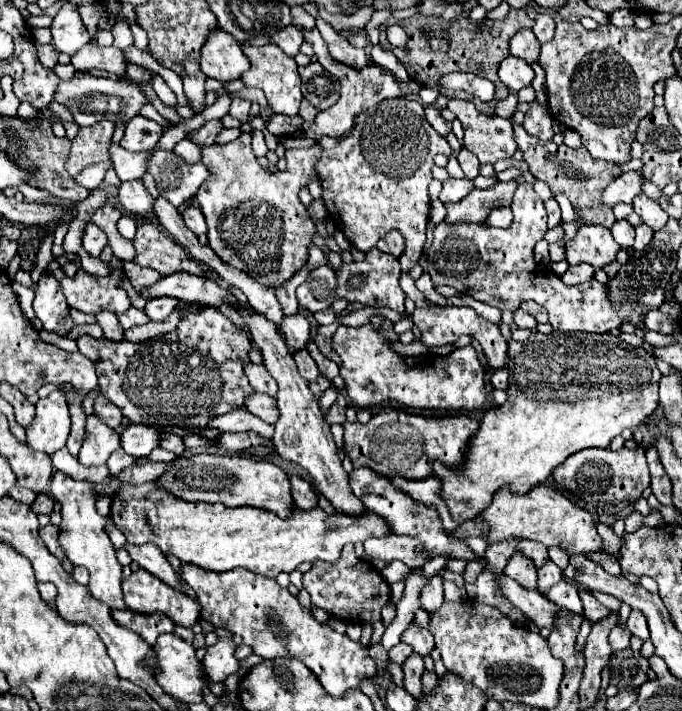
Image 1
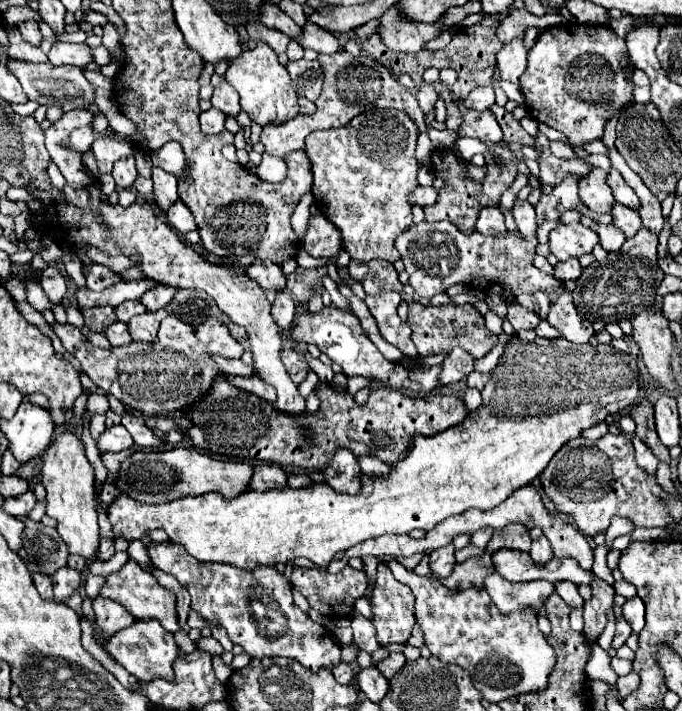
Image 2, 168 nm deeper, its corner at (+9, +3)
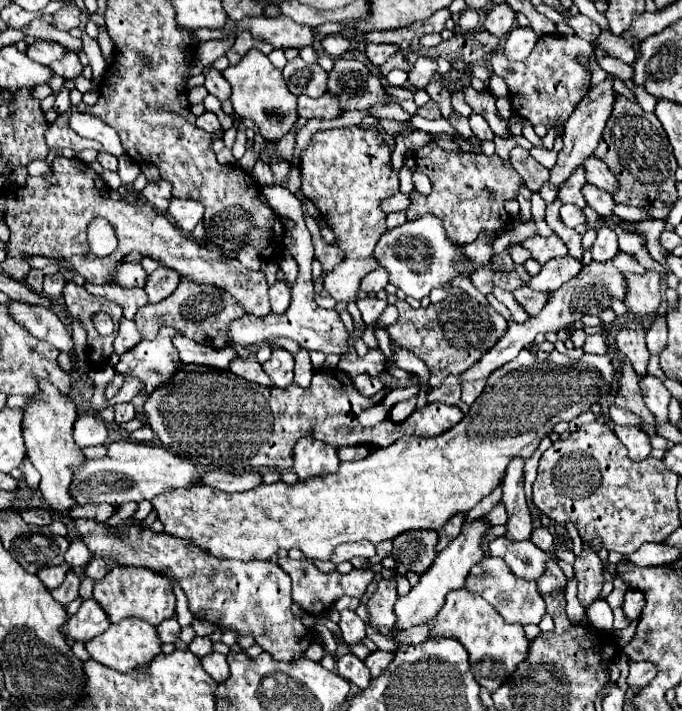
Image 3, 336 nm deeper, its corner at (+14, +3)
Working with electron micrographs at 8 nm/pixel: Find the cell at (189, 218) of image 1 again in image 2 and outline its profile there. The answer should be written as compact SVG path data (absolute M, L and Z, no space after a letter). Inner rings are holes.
M177 201L177 203L173 203L173 205L169 207L169 211L167 211L167 223L169 223L177 233L181 233L181 235L197 229L191 211L189 211L181 201Z

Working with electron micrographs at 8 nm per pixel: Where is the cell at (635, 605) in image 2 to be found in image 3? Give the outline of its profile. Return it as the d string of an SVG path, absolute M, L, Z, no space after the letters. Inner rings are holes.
M632 589L632 591L628 591L626 595L624 595L624 605L622 605L622 609L624 609L624 613L626 613L626 617L630 619L630 621L636 621L636 619L640 619L640 615L642 615L642 609L644 609L644 595L638 591L638 589Z

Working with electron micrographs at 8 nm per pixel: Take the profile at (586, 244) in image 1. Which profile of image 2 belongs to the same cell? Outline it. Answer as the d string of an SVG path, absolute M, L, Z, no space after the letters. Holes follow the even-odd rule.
M581 223L559 225L549 235L551 253L559 261L567 261L571 257L579 259L579 257L591 253L597 243L599 243L597 233L593 229L589 229L589 227L583 227Z

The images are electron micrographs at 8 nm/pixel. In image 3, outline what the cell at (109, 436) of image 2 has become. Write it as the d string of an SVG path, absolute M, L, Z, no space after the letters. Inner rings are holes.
M90 413L78 415L76 425L74 425L74 441L78 447L104 445L106 437L108 437L108 429L100 417L90 415Z

